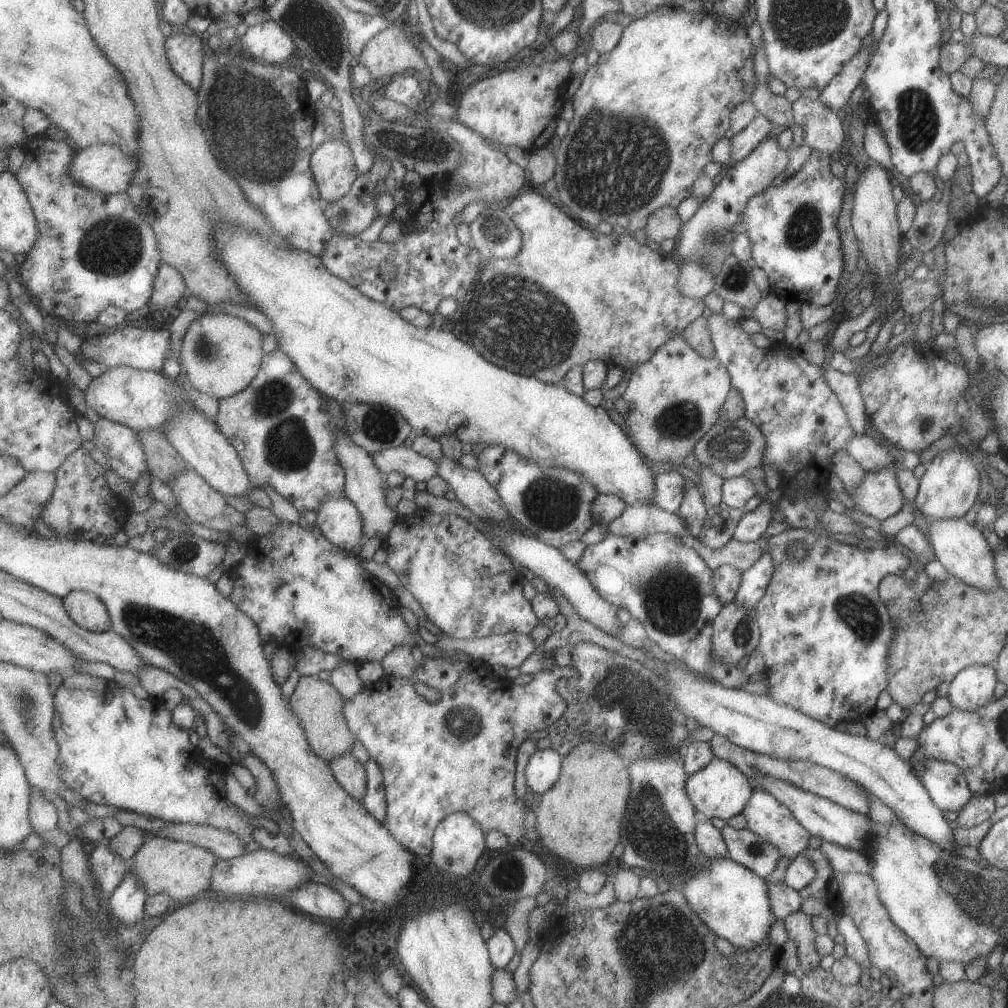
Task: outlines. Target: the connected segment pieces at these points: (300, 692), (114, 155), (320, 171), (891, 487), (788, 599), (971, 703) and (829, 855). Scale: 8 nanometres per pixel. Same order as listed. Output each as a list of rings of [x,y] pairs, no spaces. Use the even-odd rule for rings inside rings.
[[[300,675],[297,686],[290,696],[290,702],[295,714],[302,719],[307,738],[310,739],[311,747],[318,756],[331,763],[333,758],[349,754],[353,750],[356,737],[350,730],[344,711],[346,699],[332,683],[323,682],[314,675]]]
[[[115,144],[91,146],[76,153],[71,164],[71,176],[75,182],[99,194],[128,192],[135,174],[138,174],[135,158]]]
[[[345,137],[329,138],[323,146],[316,148],[312,171],[326,203],[339,201],[350,194],[359,179],[354,151]]]
[[[894,463],[875,472],[863,472],[861,482],[847,492],[854,508],[880,522],[889,516],[896,516],[905,506],[895,476]]]
[[[787,529],[784,532],[779,532],[775,536],[768,538],[768,552],[773,562],[773,575],[771,581],[767,584],[762,598],[755,608],[755,621],[760,631],[756,650],[763,657],[764,673],[766,674],[767,693],[775,702],[779,702],[788,708],[793,708],[811,716],[814,720],[821,722],[829,727],[834,727],[835,723],[844,721],[861,721],[867,714],[875,710],[875,702],[879,693],[886,691],[887,687],[887,650],[889,650],[889,642],[893,638],[893,626],[891,626],[891,618],[887,614],[883,602],[878,598],[878,585],[881,578],[887,574],[901,576],[903,570],[911,565],[909,558],[899,550],[900,548],[894,543],[881,547],[880,549],[867,548],[865,545],[845,546],[841,545],[825,536],[825,534],[813,534],[809,529]],[[791,542],[799,542],[805,548],[805,556],[801,560],[795,560],[787,554],[787,546],[791,546]]]
[[[991,665],[969,666],[961,670],[949,682],[947,700],[953,709],[973,711],[994,700],[993,690],[997,682]]]
[[[822,841],[818,850],[823,854],[833,873],[860,873],[870,875],[871,862],[861,851]]]

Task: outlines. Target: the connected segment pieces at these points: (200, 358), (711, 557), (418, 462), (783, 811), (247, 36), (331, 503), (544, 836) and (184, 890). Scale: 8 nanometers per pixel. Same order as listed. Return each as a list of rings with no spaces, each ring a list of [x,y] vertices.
[[[208,310],[187,330],[180,364],[197,392],[217,401],[231,398],[247,390],[247,386],[253,384],[262,370],[263,356],[267,353],[263,348],[263,336],[257,326],[239,316],[213,314]]]
[[[683,534],[679,540],[693,548],[700,558],[707,564],[711,570],[720,565],[735,566],[737,570],[743,573],[747,568],[751,567],[761,557],[761,547],[756,542],[737,542],[737,540],[730,540],[730,542],[722,548],[709,550],[690,534]]]
[[[402,445],[375,454],[373,458],[383,474],[395,471],[415,482],[424,483],[438,476],[437,461],[418,454],[412,447],[407,448]]]
[[[759,789],[752,790],[741,814],[745,818],[745,829],[757,834],[759,839],[769,842],[771,846],[775,846],[775,849],[779,850],[781,857],[785,856],[785,858],[793,859],[808,846],[807,842],[810,835],[807,833],[807,830],[791,815],[791,812],[783,804],[777,802],[767,792]]]
[[[272,19],[249,27],[238,41],[245,53],[270,64],[284,65],[297,52],[293,38]]]
[[[323,498],[315,524],[330,542],[350,552],[358,552],[366,537],[359,508],[348,498]]]
[[[583,742],[571,750],[571,754],[564,757],[562,778],[547,793],[537,797],[534,807],[537,816],[537,829],[543,847],[552,856],[562,858],[575,866],[578,872],[585,869],[597,869],[597,866],[585,864],[603,864],[609,856],[613,846],[620,842],[619,820],[625,816],[626,805],[630,797],[630,776],[628,761],[617,752],[595,742]]]
[[[157,836],[147,840],[134,856],[133,864],[129,866],[136,877],[144,882],[149,895],[167,893],[173,900],[186,902],[189,898],[212,888],[214,868],[219,860],[221,859],[208,848]]]

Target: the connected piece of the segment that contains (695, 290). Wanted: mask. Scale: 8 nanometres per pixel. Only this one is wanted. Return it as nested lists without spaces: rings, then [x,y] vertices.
[[[689,260],[689,262],[682,262],[679,268],[679,278],[677,278],[677,285],[679,292],[687,298],[703,299],[713,289],[714,275],[703,268],[699,262]]]

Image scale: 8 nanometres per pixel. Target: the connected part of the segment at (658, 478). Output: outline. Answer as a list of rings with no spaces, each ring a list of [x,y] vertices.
[[[674,469],[653,476],[651,505],[667,513],[676,513],[683,499],[683,477]]]

